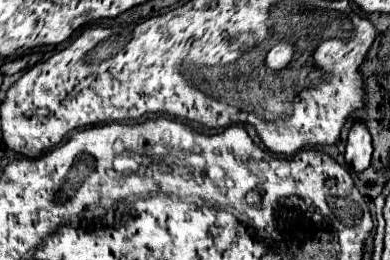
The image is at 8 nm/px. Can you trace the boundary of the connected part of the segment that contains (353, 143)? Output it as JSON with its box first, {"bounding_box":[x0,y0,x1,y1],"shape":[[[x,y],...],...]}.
{"bounding_box":[345,125,371,173],"shape":[[[353,125],[353,129],[349,131],[349,139],[347,139],[347,151],[345,151],[345,161],[347,165],[355,171],[361,173],[369,167],[371,163],[371,135],[365,129],[365,125]]]}

